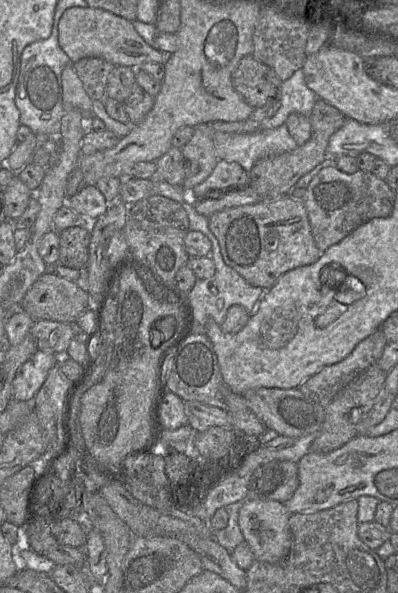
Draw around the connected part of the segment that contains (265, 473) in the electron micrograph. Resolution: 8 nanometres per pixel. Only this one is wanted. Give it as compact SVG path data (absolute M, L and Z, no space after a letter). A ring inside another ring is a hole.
M271 461L252 473L247 498L285 503L299 486L298 465L291 461Z

